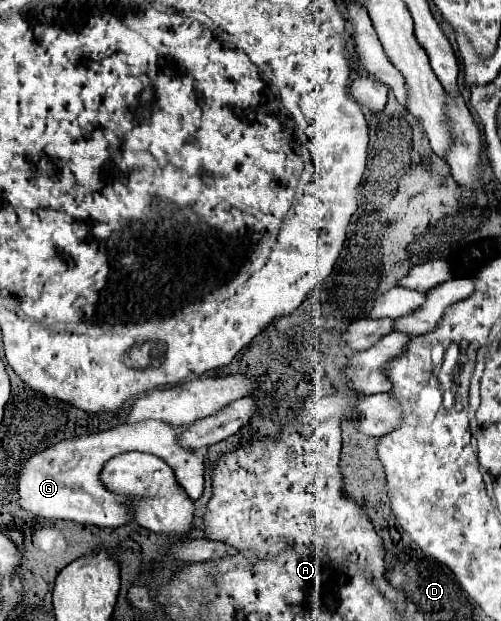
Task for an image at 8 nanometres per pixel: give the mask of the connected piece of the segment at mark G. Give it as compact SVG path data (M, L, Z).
M138 421L138 425L118 425L110 431L102 431L96 435L84 435L78 439L66 439L42 453L32 455L28 461L20 463L18 473L18 493L20 505L40 517L46 519L70 519L76 523L90 523L98 527L122 527L132 523L132 507L126 507L124 495L114 495L104 489L100 473L112 457L128 451L152 453L166 461L176 475L178 487L186 491L192 501L198 501L204 491L204 475L206 475L206 449L198 449L190 453L178 445L178 433L186 429L184 425L160 425L160 421Z

